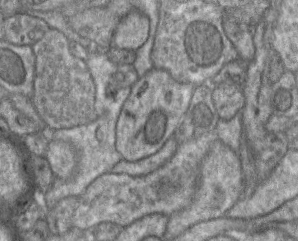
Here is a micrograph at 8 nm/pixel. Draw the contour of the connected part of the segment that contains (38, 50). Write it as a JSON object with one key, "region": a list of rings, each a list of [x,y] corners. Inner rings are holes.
{"region":[[[50,28],[32,45],[32,49],[36,62],[31,100],[45,125],[51,130],[59,130],[96,120],[92,76],[86,62],[71,54],[67,37],[59,30]]]}

